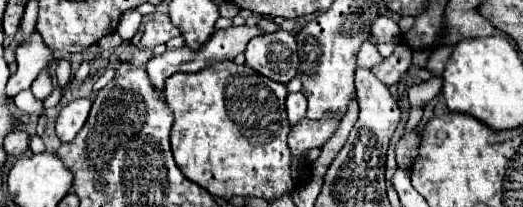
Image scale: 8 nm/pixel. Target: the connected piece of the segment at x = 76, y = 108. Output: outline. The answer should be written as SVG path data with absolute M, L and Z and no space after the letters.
M76 99L60 111L56 119L56 135L62 143L70 143L78 135L78 131L84 127L88 119L90 107L92 107L90 99Z

